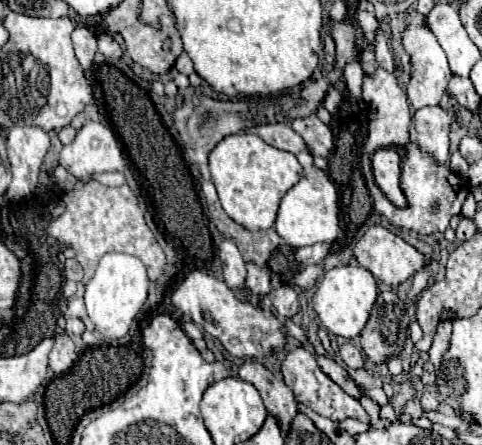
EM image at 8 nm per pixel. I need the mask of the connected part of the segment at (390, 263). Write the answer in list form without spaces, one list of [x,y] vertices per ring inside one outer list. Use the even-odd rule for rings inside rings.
[[[372,225],[366,229],[366,233],[360,237],[360,241],[354,247],[354,257],[362,267],[366,267],[378,281],[386,283],[388,287],[398,287],[400,283],[422,271],[426,265],[426,259],[418,249],[408,245],[404,239],[400,239],[394,233],[380,233],[380,225]]]

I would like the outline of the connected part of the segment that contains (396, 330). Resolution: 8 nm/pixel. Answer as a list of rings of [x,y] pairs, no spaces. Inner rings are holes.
[[[382,291],[360,335],[360,345],[366,359],[382,365],[390,357],[400,355],[406,343],[408,323],[410,319],[404,301],[400,301],[394,291]]]

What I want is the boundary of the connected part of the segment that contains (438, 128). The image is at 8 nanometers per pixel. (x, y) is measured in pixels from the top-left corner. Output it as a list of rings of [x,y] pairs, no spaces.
[[[440,105],[422,107],[412,115],[410,141],[426,151],[438,165],[444,165],[450,157],[448,153],[448,133],[454,117]]]

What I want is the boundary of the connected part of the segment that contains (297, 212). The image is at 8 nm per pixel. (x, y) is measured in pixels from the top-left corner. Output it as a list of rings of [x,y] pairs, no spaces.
[[[302,151],[296,155],[304,173],[300,183],[296,183],[280,201],[278,217],[274,223],[276,233],[294,249],[314,245],[314,243],[332,243],[339,236],[341,229],[338,216],[340,212],[339,195],[336,191],[336,185],[330,181],[330,177],[318,169],[312,163],[312,155],[308,151]]]

